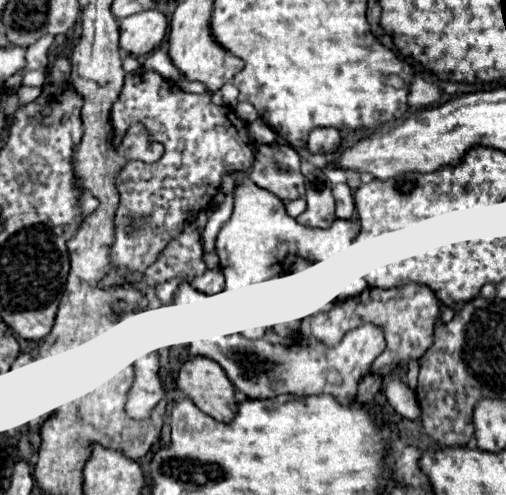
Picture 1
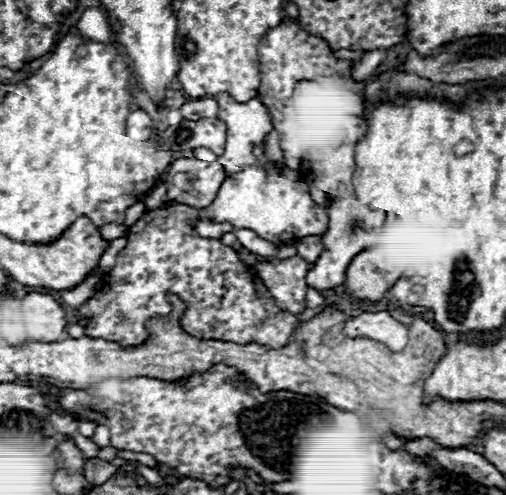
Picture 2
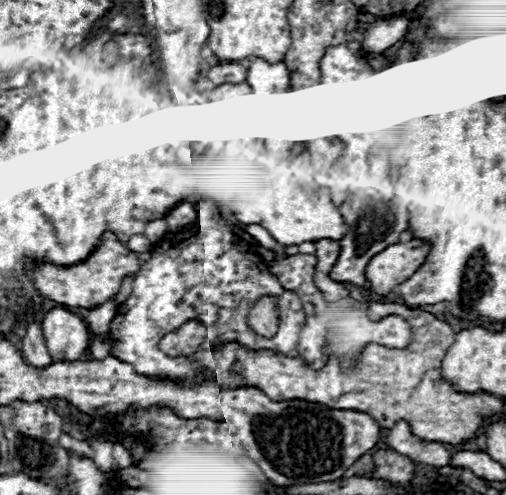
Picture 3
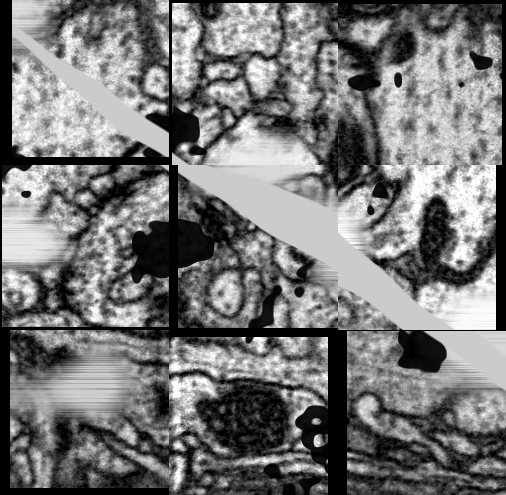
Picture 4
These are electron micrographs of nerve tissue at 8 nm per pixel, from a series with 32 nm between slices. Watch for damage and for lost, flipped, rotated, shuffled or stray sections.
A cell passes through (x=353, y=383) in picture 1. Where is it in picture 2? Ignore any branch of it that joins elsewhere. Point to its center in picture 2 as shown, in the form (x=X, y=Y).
(x=357, y=213)

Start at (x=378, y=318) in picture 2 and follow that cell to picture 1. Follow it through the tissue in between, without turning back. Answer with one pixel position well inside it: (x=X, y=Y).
(x=146, y=393)

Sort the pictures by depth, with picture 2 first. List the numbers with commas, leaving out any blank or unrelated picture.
2, 1, 3, 4

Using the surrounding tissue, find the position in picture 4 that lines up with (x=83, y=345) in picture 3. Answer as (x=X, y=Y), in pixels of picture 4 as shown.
(x=33, y=297)

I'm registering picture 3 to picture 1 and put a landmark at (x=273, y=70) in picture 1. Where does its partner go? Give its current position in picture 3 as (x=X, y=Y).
(x=114, y=202)

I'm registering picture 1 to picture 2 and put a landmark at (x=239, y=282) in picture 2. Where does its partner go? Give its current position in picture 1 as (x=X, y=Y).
(x=176, y=210)

